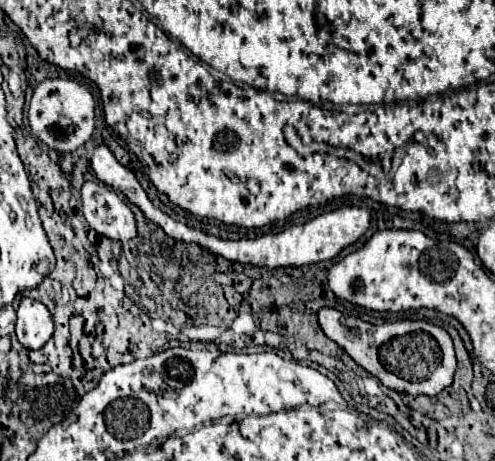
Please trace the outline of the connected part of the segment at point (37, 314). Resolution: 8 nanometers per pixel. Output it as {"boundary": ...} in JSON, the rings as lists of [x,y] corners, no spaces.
{"boundary":[[[23,298],[17,310],[17,338],[29,350],[39,350],[53,334],[53,318],[47,306]]]}

